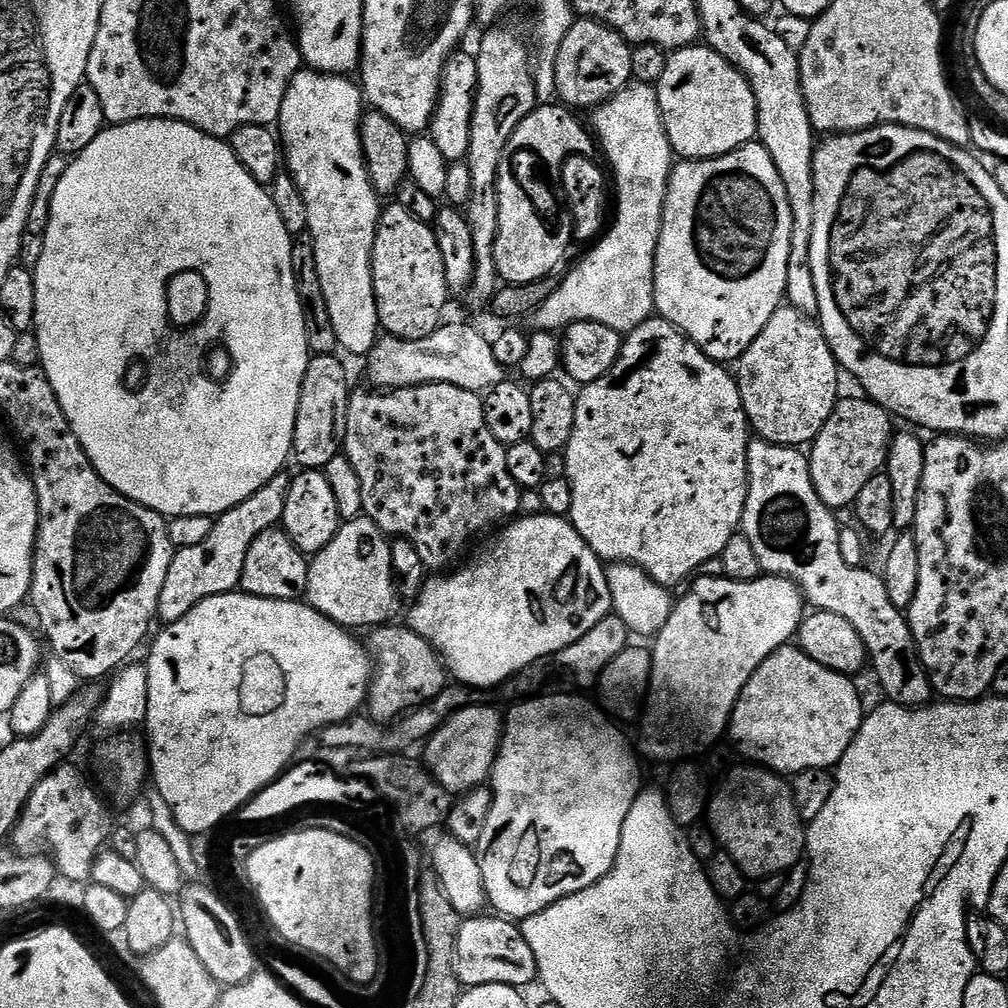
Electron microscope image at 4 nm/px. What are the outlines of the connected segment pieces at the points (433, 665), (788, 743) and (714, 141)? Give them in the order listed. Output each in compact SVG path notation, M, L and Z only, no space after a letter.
M389 622L367 633L368 659L374 669L368 686L366 712L377 722L391 722L409 708L434 698L449 687L450 677L444 662L414 629Z
M798 646L779 648L762 662L762 666L758 666L750 682L746 682L732 712L730 737L752 759L749 761L777 774L795 774L815 768L835 769L850 742L854 742L866 715L860 692L852 683L853 677L830 670L822 666L822 662L814 662L814 658L807 656Z
M697 42L690 48L677 48L668 56L666 70L655 84L658 106L673 153L680 160L712 160L715 156L725 156L738 150L744 144L757 139L756 103L750 82L722 54Z

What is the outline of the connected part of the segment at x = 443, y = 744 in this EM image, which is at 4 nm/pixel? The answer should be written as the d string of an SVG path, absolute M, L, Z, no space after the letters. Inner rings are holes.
M469 706L461 712L454 712L448 721L427 741L427 767L436 781L449 793L463 794L481 787L492 775L492 764L496 760L496 750L500 747L502 716L492 708Z

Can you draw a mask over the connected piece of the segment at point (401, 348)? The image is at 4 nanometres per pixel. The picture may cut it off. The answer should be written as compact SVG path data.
M448 324L421 340L400 340L385 335L366 357L368 380L373 389L409 388L415 384L449 384L483 394L506 378L506 369L494 358L492 341L468 324Z

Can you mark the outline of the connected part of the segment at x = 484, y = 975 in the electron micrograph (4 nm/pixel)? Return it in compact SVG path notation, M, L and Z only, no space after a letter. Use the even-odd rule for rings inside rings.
M476 914L461 923L456 935L456 949L454 950L454 970L465 989L486 986L487 984L501 984L511 988L527 989L527 984L536 984L538 973L534 962L534 950L530 950L530 942L520 932L520 924L513 922L499 914Z

